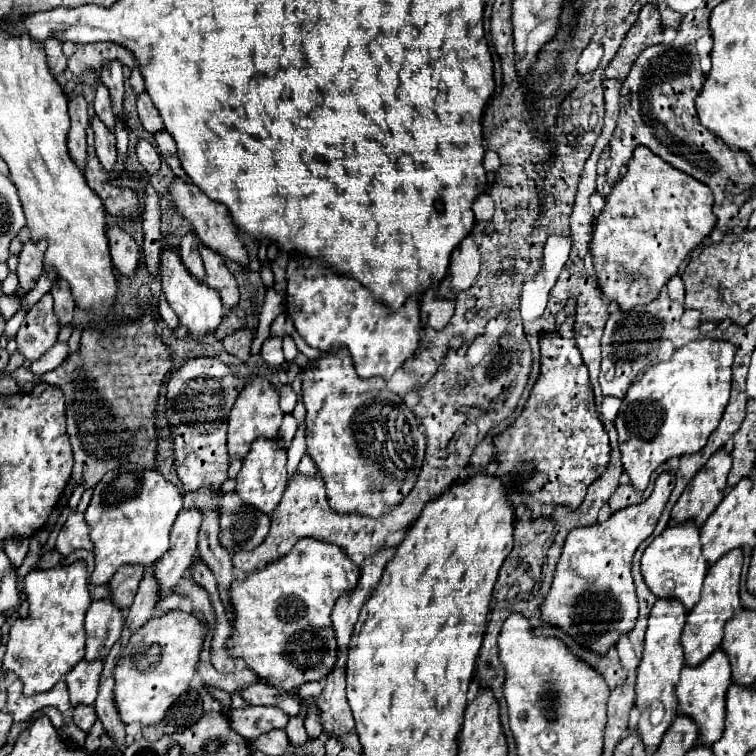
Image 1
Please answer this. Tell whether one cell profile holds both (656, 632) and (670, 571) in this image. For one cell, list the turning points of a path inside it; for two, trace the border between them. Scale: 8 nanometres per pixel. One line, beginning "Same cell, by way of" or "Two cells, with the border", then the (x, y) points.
Two cells, with the border (658, 599), (674, 598), (675, 600), (680, 600), (683, 603), (683, 606), (685, 606), (685, 608), (688, 611)

